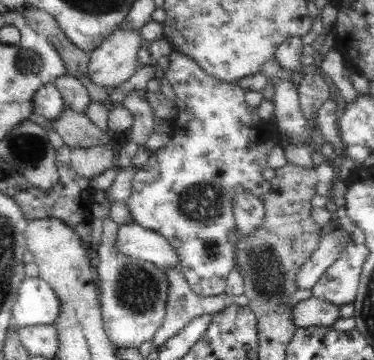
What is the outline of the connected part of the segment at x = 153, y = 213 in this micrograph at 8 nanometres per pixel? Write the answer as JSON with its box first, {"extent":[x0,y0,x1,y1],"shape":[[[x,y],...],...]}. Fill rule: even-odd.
{"extent":[125,53,278,299],"shape":[[[170,53],[170,66],[165,72],[165,77],[171,83],[176,94],[174,100],[178,109],[178,115],[172,121],[172,130],[170,141],[159,150],[156,150],[151,154],[148,161],[145,162],[142,169],[136,170],[134,177],[131,181],[131,192],[127,197],[125,204],[128,208],[133,223],[137,223],[146,229],[151,229],[156,233],[160,233],[171,246],[174,248],[175,257],[178,259],[179,267],[182,270],[183,275],[186,276],[188,283],[190,284],[191,291],[202,296],[204,299],[210,296],[217,296],[225,291],[226,280],[228,280],[229,273],[234,266],[234,253],[237,239],[237,227],[235,226],[234,217],[234,191],[241,187],[241,189],[248,189],[249,193],[253,193],[258,199],[266,197],[270,190],[270,180],[264,179],[262,176],[262,169],[266,169],[268,166],[268,152],[273,147],[278,146],[278,131],[276,123],[263,120],[258,114],[258,109],[253,109],[246,103],[245,91],[237,86],[237,83],[226,83],[224,81],[211,79],[210,75],[206,75],[206,72],[202,71],[202,68],[198,67],[198,64],[194,63],[194,60],[186,55],[180,53]]]}

